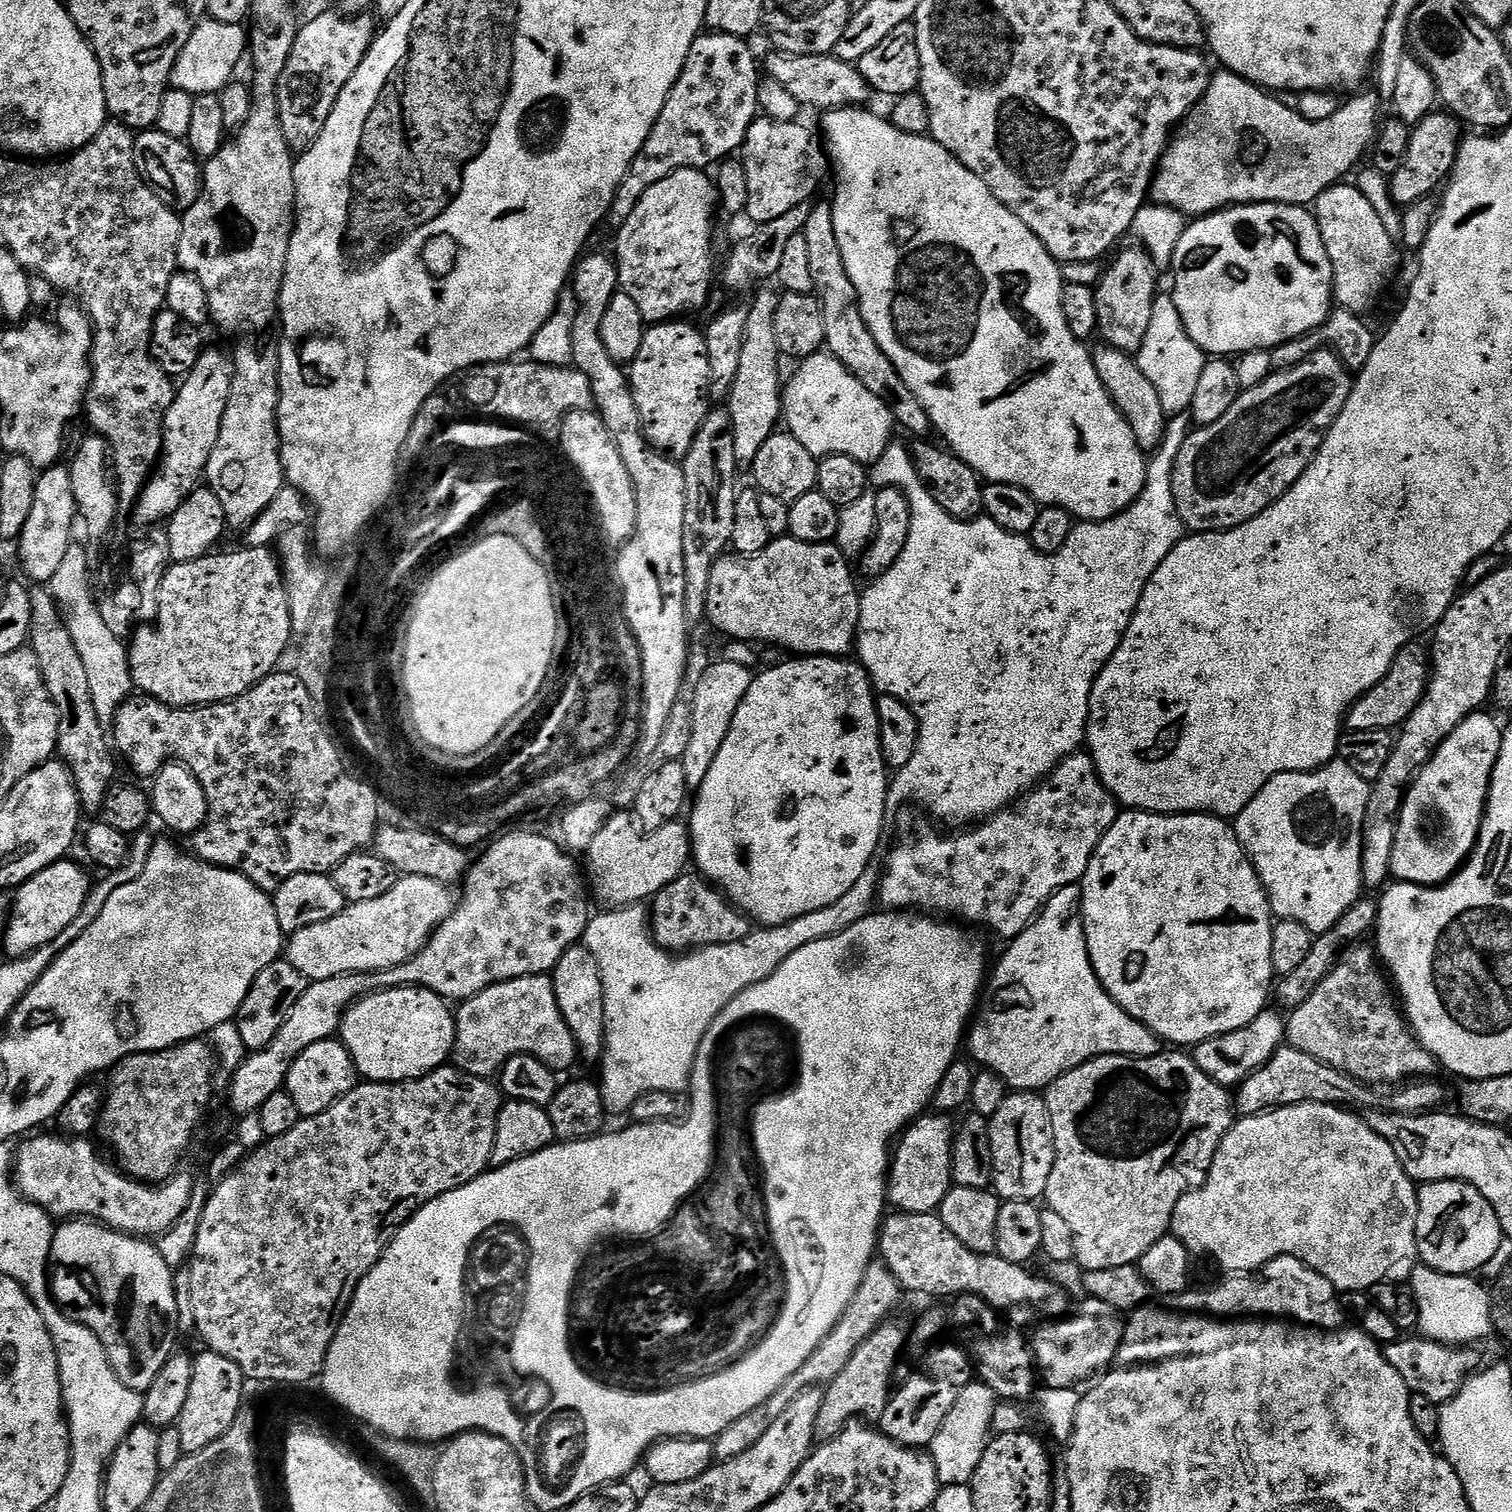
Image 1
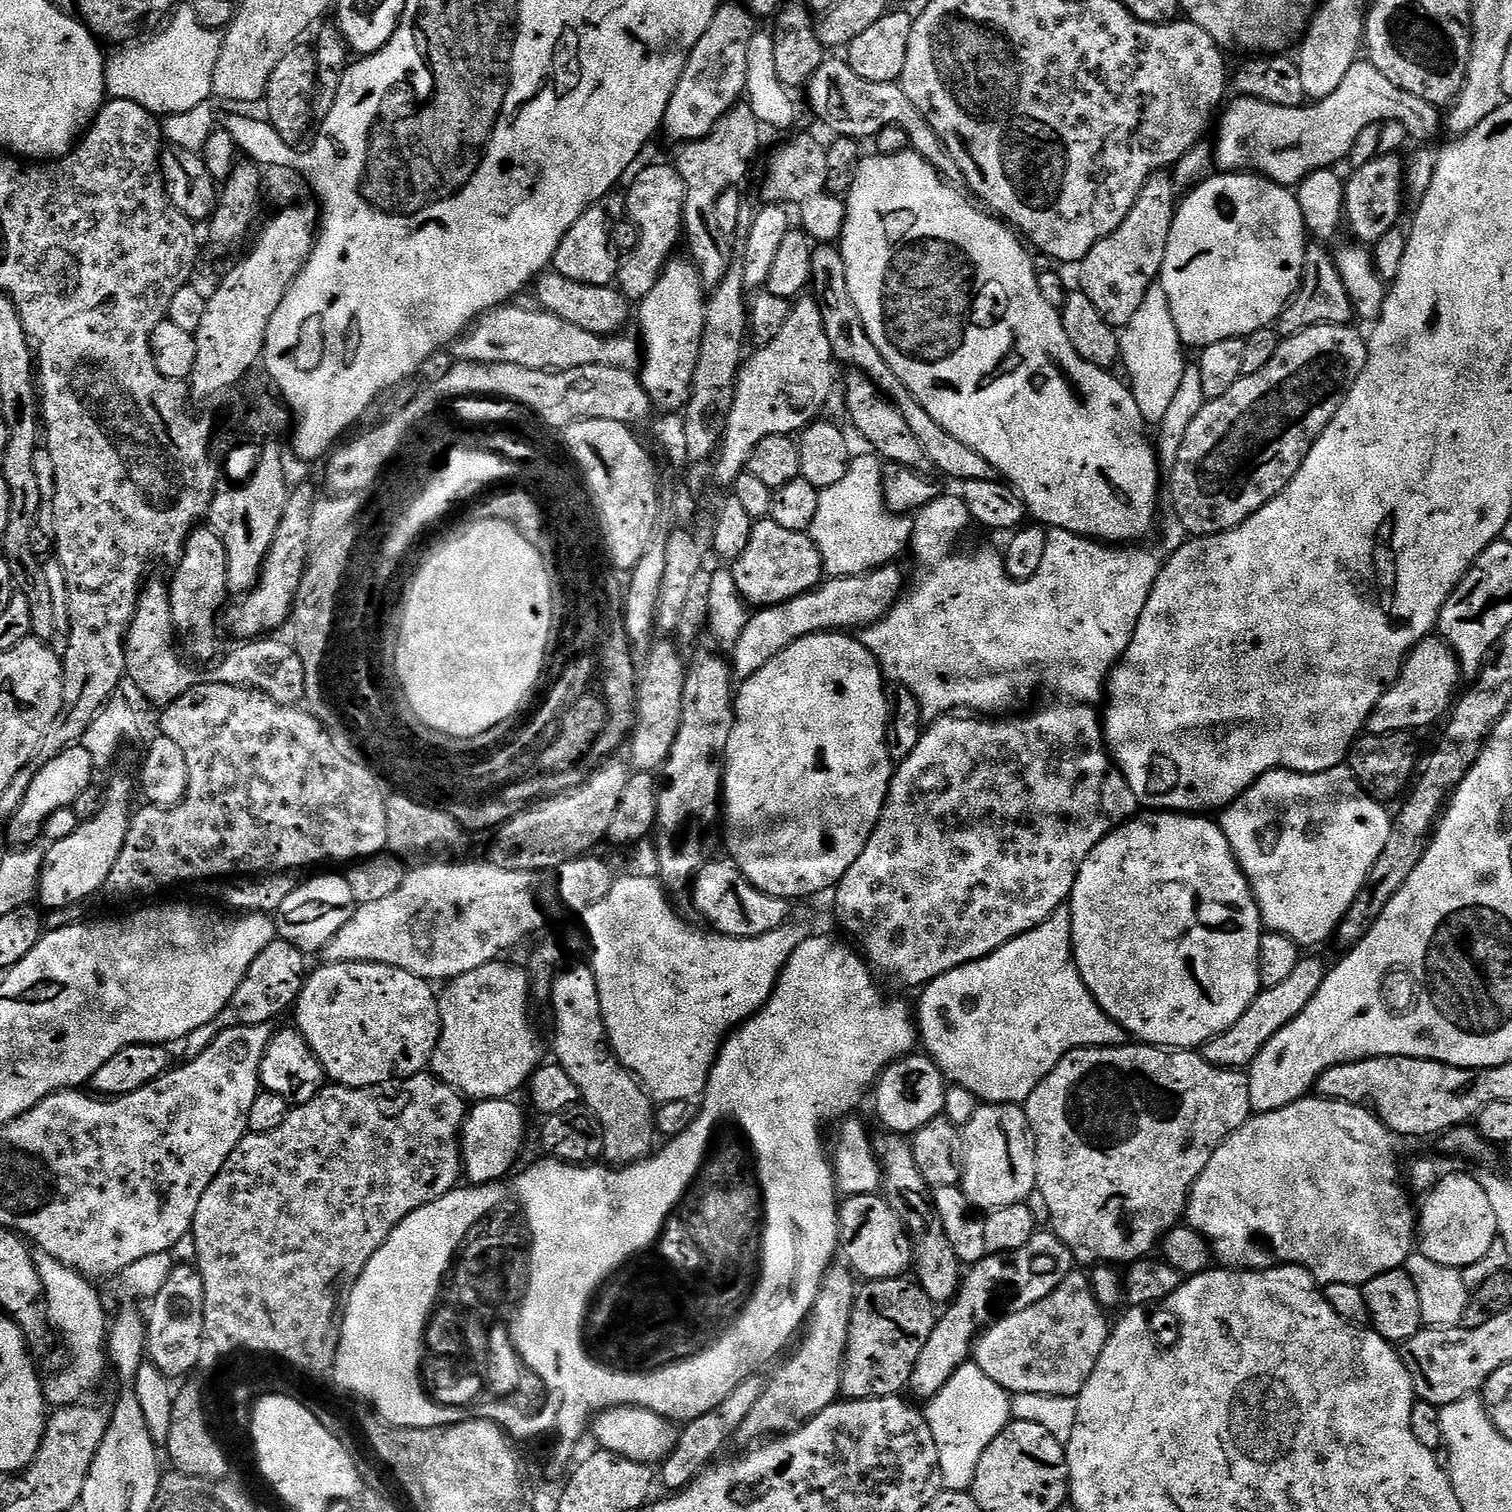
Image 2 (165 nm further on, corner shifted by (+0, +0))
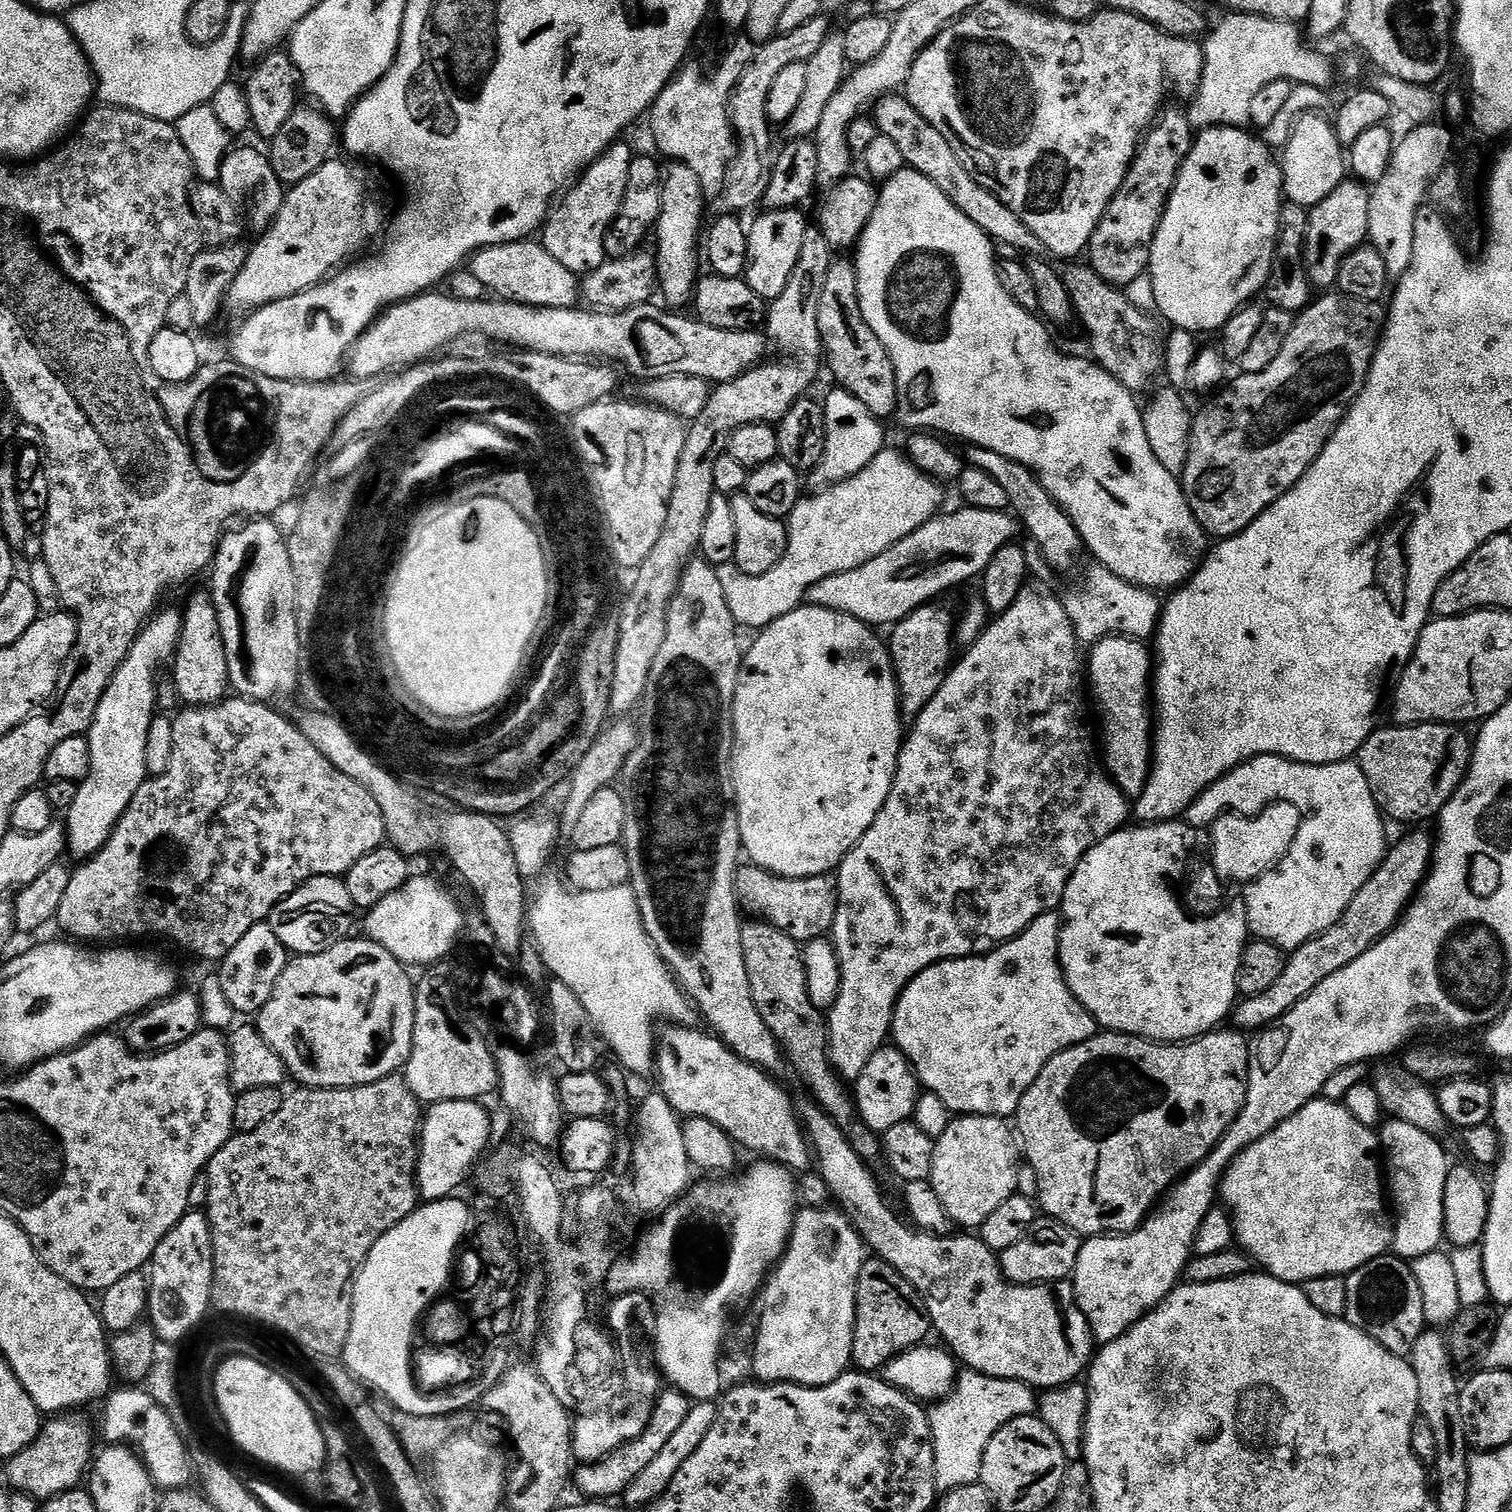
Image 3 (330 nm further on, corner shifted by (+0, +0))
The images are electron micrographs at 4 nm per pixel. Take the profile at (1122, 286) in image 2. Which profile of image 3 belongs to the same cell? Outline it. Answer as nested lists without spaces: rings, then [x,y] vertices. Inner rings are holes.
[[[1170,108],[1161,111],[1152,127],[1144,133],[1144,139],[1141,140],[1140,147],[1136,149],[1136,157],[1132,159],[1132,164],[1128,167],[1128,173],[1125,174],[1120,189],[1114,194],[1106,214],[1098,222],[1092,235],[1092,241],[1086,249],[1087,263],[1098,274],[1098,278],[1102,278],[1107,284],[1112,284],[1113,287],[1121,290],[1127,289],[1128,284],[1134,282],[1134,278],[1147,273],[1154,234],[1162,222],[1164,207],[1168,204],[1168,196],[1176,181],[1180,162],[1184,159],[1184,155],[1192,149],[1194,129],[1191,122],[1188,121],[1187,111],[1179,112],[1176,108]]]

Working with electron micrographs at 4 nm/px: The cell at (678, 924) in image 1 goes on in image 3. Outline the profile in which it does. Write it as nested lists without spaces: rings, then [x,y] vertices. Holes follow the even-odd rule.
[[[751,862],[736,869],[736,898],[745,913],[751,912],[748,913],[751,917],[766,920],[769,924],[778,926],[778,930],[790,934],[790,938],[801,942],[827,937],[832,931],[834,914],[838,910],[838,890],[836,889],[836,880],[831,875],[786,878],[785,876],[776,876],[764,868],[757,868]]]

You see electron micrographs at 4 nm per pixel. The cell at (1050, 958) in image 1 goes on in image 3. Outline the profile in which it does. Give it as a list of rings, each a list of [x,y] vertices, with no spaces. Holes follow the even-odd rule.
[[[1059,911],[1042,914],[1021,936],[1015,936],[999,948],[964,956],[961,960],[944,960],[922,970],[922,974],[915,976],[900,996],[892,1019],[891,1039],[912,1063],[921,1085],[938,1094],[952,1113],[1015,1117],[1022,1094],[1034,1086],[1046,1062],[1050,1062],[1054,1054],[1097,1035],[1096,1019],[1082,1002],[1078,1002],[1060,965],[1061,923]]]

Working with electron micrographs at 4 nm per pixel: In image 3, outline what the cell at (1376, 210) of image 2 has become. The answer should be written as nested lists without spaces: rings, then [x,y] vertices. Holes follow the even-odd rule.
[[[1345,178],[1331,194],[1322,198],[1320,204],[1310,209],[1304,243],[1304,270],[1313,289],[1332,290],[1337,287],[1336,279],[1342,262],[1353,250],[1366,243],[1369,226],[1370,188],[1355,178]]]

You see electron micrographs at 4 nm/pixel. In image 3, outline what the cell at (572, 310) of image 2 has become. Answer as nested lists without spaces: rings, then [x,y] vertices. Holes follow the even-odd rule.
[[[535,239],[515,240],[510,244],[495,244],[489,248],[481,248],[473,252],[470,257],[472,276],[485,288],[485,293],[491,294],[497,300],[506,300],[510,304],[525,304],[531,308],[570,308],[577,303],[578,293],[581,291],[582,282],[577,273],[566,270],[558,258],[551,256],[544,249],[543,243]]]

